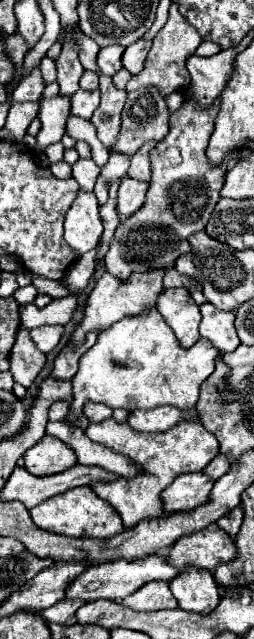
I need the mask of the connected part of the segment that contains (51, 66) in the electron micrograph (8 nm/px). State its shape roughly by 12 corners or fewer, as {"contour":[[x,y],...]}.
{"contour":[[50,58],[40,62],[44,84],[56,80],[56,64]]}

